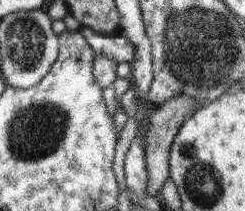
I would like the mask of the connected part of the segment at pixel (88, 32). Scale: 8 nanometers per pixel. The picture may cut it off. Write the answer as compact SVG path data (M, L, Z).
M82 25L78 31L87 39L87 43L91 45L91 49L97 56L103 56L107 60L117 61L118 63L133 61L137 46L129 38L120 35L107 37L85 25Z

